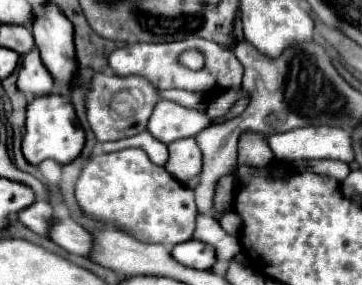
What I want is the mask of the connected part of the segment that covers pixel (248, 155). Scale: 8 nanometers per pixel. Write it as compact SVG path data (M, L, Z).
M241 131L239 135L239 165L265 167L273 161L273 153L267 145L267 135L259 131Z

